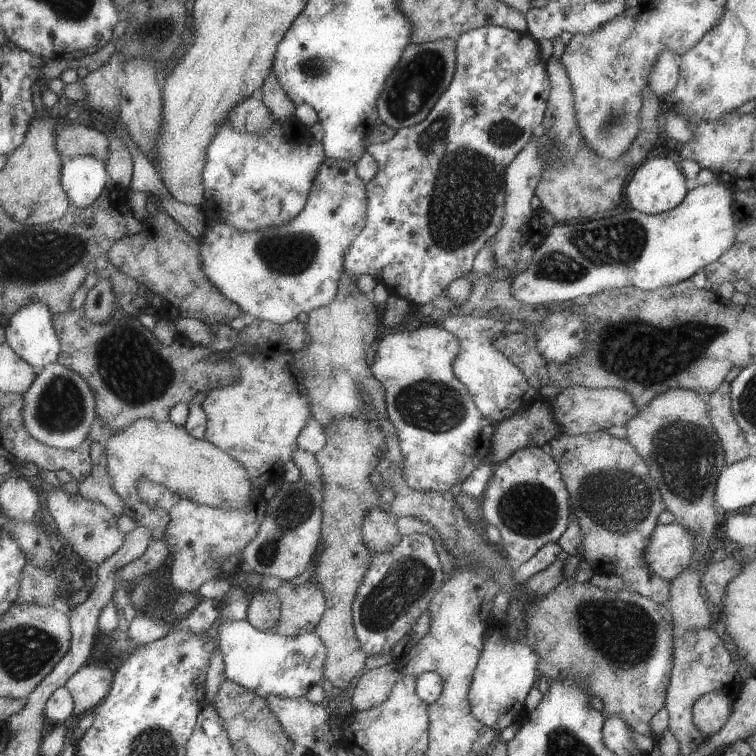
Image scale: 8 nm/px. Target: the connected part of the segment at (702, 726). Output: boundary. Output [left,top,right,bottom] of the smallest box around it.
[691,690,733,738]

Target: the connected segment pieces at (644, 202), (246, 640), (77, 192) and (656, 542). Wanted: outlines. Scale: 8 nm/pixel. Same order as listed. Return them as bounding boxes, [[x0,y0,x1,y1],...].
[[625,158,685,215],[216,619,326,698],[61,156,107,208],[643,523,697,581]]

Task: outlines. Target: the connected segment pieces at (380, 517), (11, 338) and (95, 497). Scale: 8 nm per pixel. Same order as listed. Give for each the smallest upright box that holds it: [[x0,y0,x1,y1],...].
[[363,507,402,552],[4,304,60,370],[78,448,123,516]]

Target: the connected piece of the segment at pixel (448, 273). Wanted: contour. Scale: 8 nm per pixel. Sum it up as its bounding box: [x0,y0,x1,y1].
[342,26,550,308]

